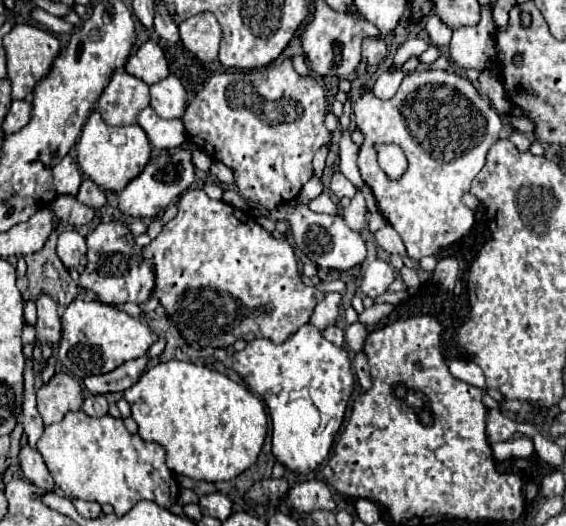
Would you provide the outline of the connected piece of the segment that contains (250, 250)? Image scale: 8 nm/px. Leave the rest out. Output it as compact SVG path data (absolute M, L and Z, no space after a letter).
M189 189L179 199L179 213L161 229L161 233L143 249L145 259L155 265L155 297L167 309L169 319L181 335L199 347L231 347L237 339L267 337L275 343L285 341L309 321L323 293L305 285L295 265L295 253L289 241L271 237L255 223L249 211L239 211L223 201L213 201L203 189Z

